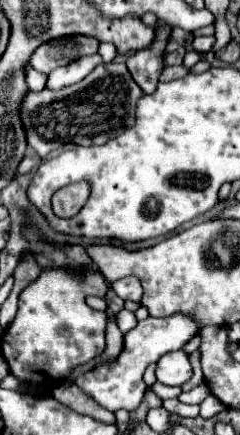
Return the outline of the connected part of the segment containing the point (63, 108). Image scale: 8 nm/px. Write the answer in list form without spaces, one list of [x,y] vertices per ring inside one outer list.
[[[103,63],[95,67],[79,83],[59,91],[29,91],[19,109],[27,145],[33,147],[39,153],[39,157],[45,157],[53,149],[71,143],[85,147],[105,145],[109,139],[133,127],[137,101],[143,95],[145,93],[133,81],[129,69],[123,63]]]

